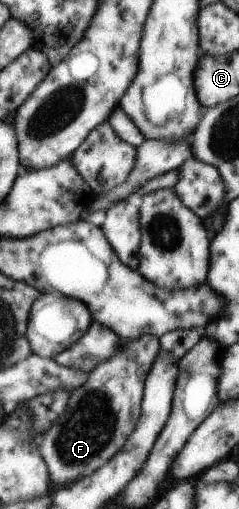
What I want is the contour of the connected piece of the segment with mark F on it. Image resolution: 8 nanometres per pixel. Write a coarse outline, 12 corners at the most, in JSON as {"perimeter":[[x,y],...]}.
{"perimeter":[[155,336],[125,342],[39,437],[54,489],[90,477],[139,422]]}

